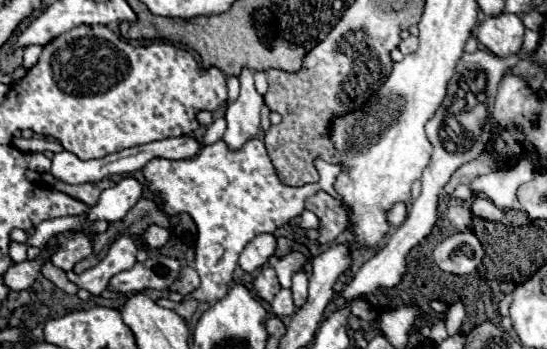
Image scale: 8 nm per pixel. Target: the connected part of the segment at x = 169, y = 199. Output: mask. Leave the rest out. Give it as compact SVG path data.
M251 139L239 151L231 151L223 141L213 145L205 145L195 157L183 161L171 159L151 159L143 167L143 175L149 181L149 189L155 191L163 203L163 211L167 215L177 215L177 211L185 211L193 217L197 226L195 242L194 268L201 277L201 285L183 297L183 301L175 303L167 297L157 299L157 305L173 309L187 323L201 303L213 303L225 297L229 283L233 281L233 271L237 267L237 259L243 247L257 233L273 233L277 227L285 225L289 219L299 217L305 209L307 195L315 195L317 191L325 191L337 197L333 189L333 181L339 173L339 165L325 163L321 165L321 179L315 185L289 187L279 181L273 173L271 159L263 141Z

